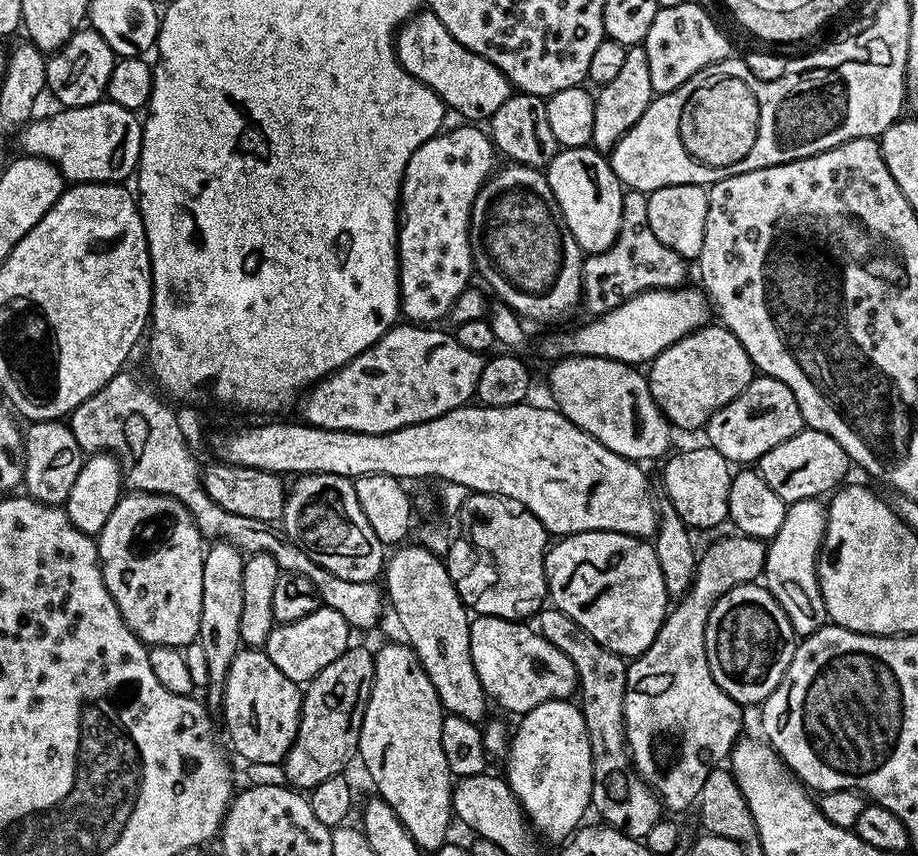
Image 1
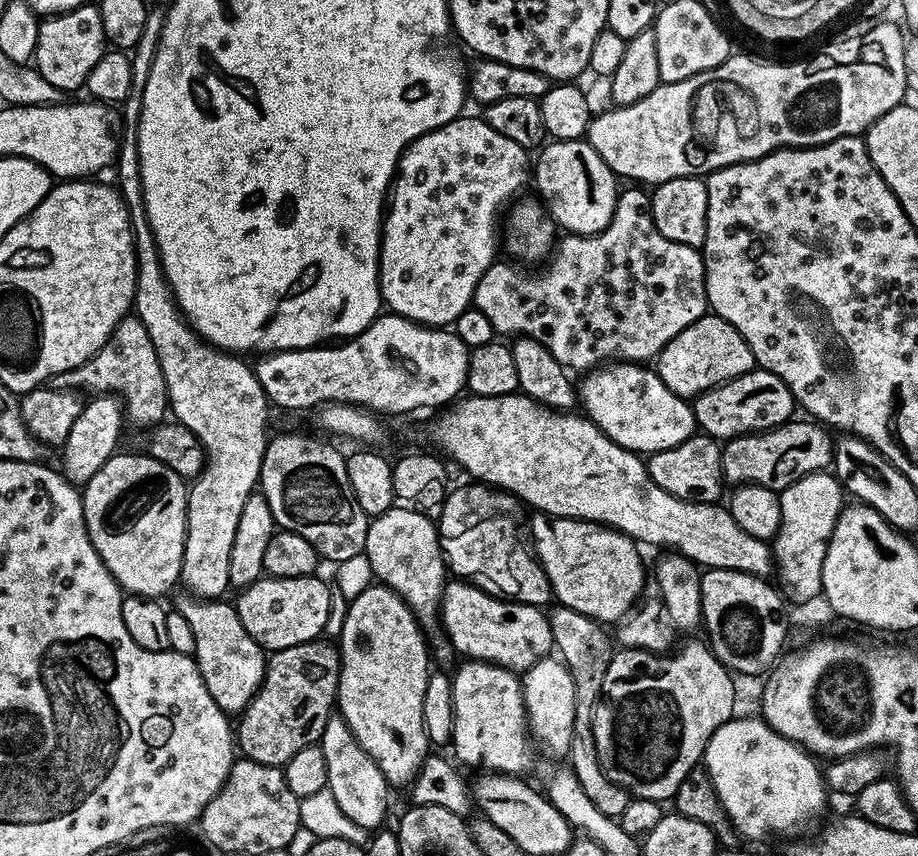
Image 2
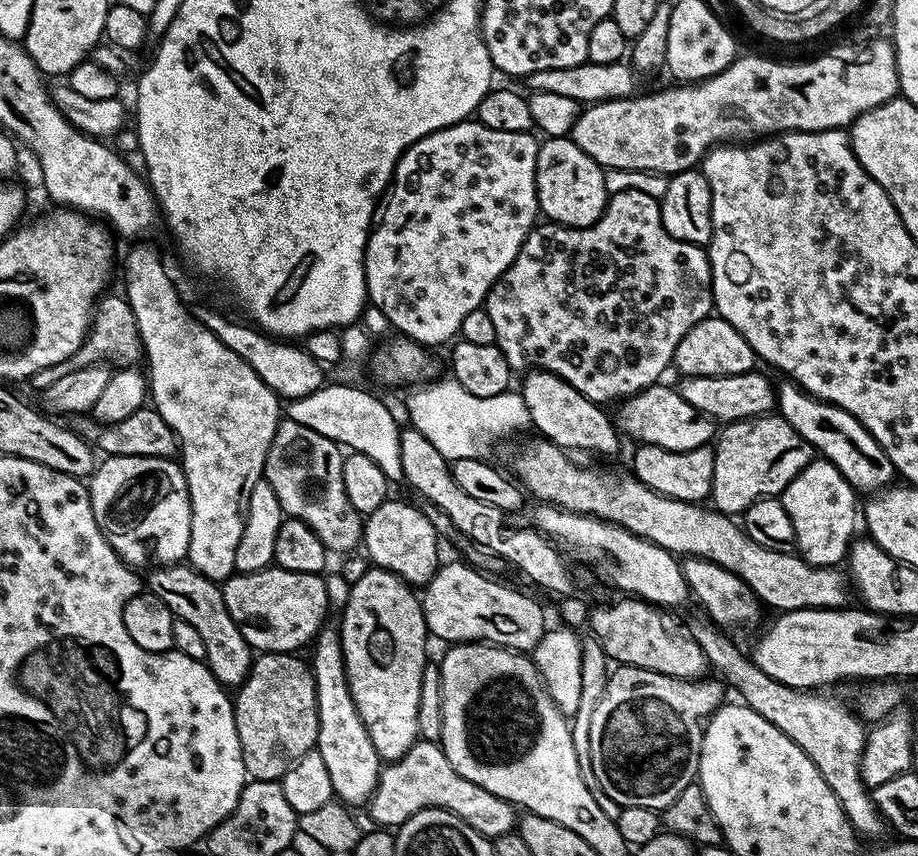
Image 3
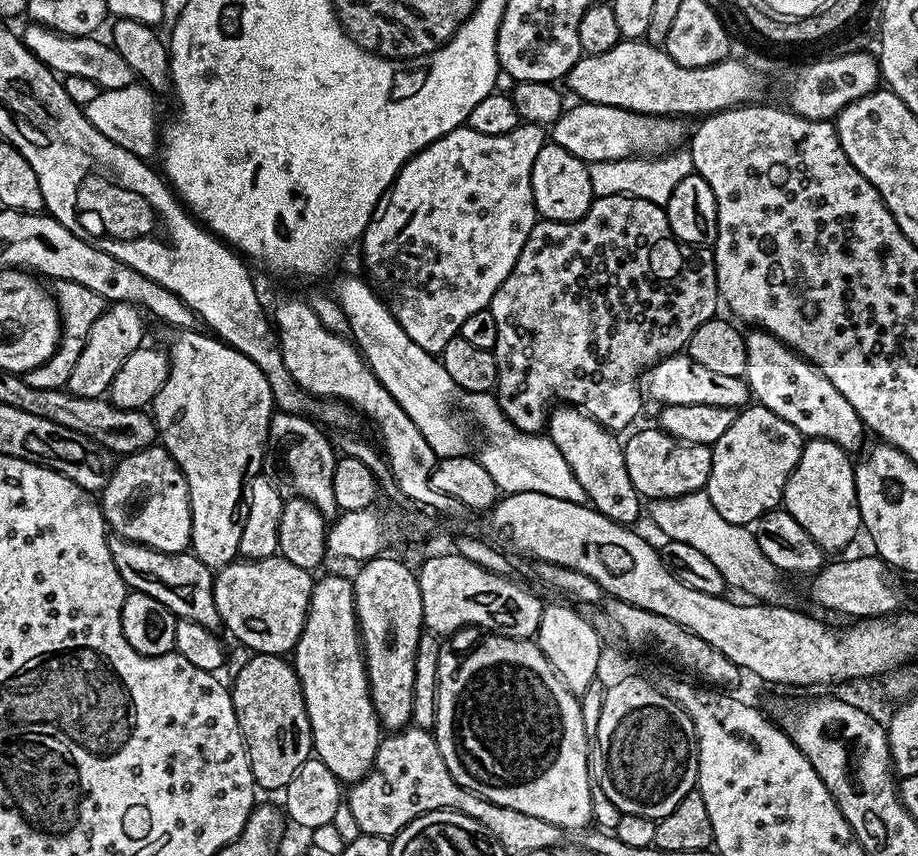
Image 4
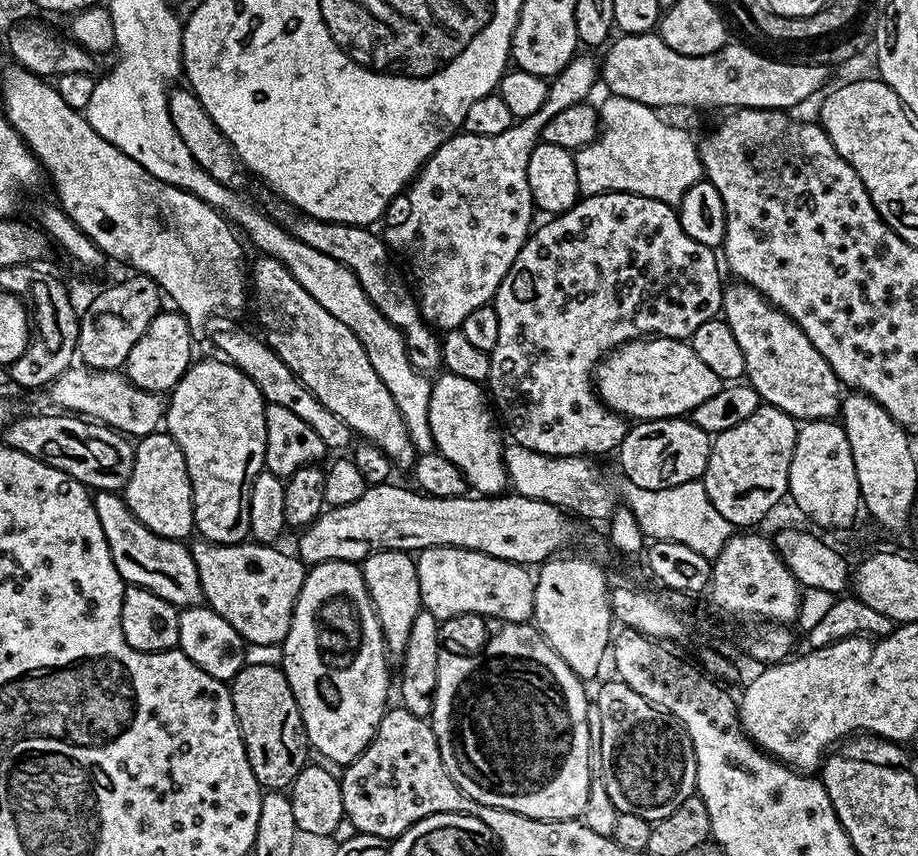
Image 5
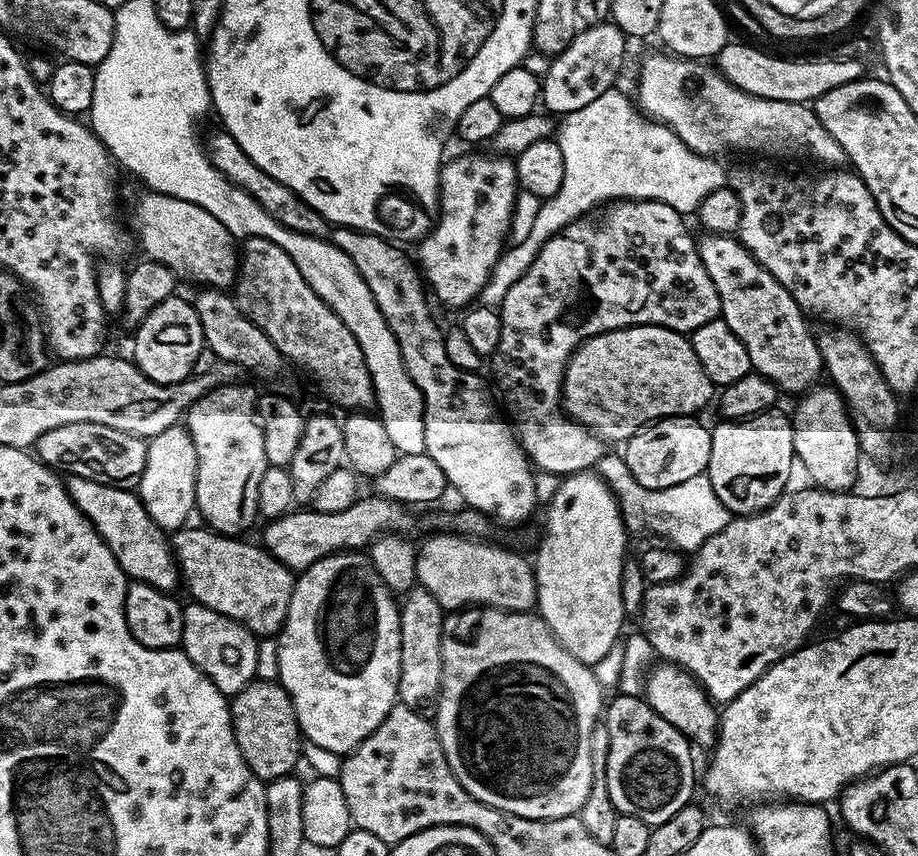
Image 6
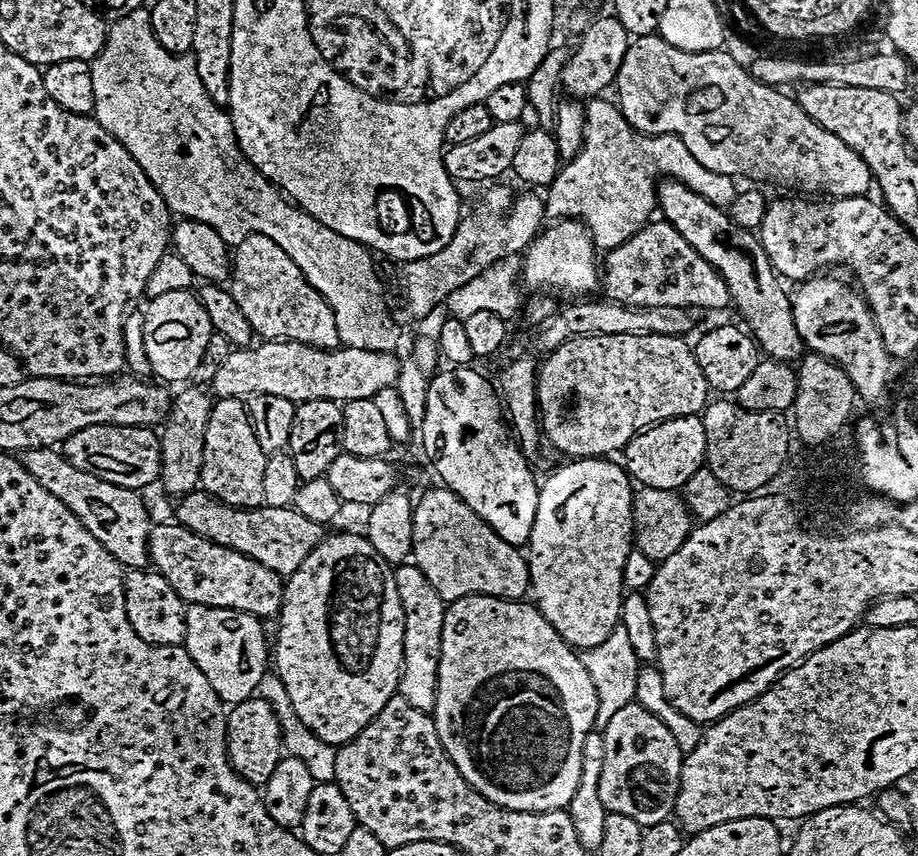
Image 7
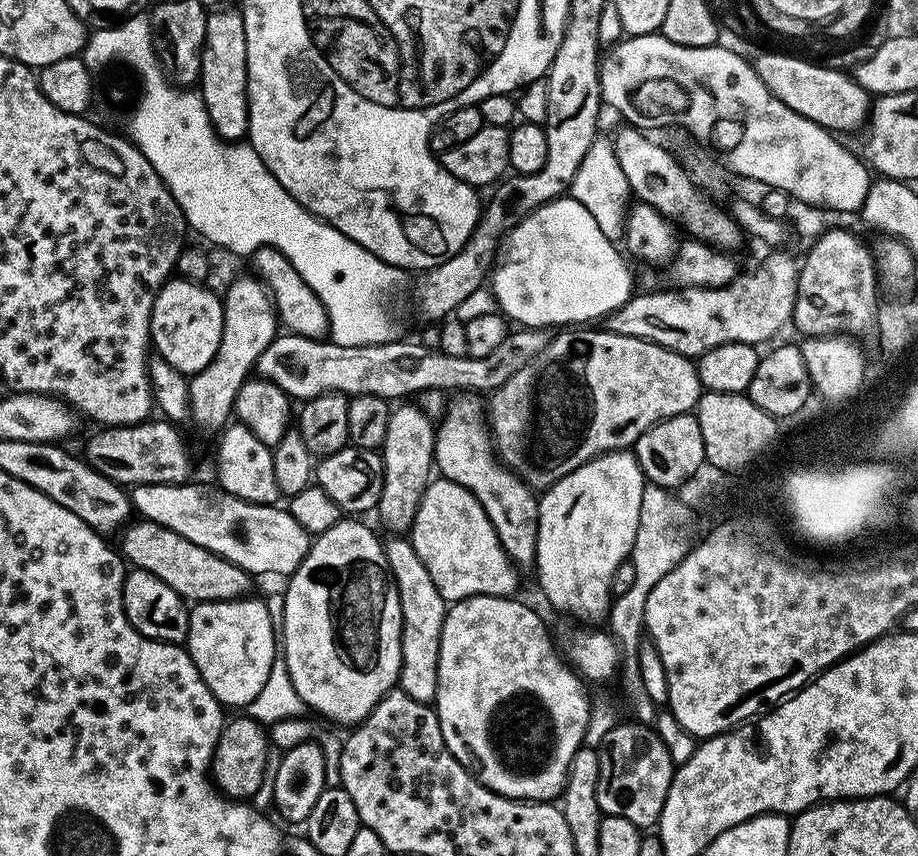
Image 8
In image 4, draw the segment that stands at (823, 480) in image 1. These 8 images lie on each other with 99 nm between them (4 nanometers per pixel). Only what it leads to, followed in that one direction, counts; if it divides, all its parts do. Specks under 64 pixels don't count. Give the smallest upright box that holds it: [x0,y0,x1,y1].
[706,402,805,526]

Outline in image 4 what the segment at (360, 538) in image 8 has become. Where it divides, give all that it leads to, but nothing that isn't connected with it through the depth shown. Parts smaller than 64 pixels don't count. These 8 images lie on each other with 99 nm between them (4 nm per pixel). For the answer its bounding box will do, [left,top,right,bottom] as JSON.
[294,576,382,786]

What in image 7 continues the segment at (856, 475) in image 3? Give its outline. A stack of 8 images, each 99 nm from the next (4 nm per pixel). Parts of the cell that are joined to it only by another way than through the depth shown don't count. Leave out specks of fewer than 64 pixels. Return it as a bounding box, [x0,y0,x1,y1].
[657,178,806,363]

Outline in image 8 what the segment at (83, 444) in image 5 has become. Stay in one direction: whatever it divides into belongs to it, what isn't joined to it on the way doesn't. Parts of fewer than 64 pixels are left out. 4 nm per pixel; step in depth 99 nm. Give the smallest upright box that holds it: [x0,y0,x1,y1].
[86,418,192,484]

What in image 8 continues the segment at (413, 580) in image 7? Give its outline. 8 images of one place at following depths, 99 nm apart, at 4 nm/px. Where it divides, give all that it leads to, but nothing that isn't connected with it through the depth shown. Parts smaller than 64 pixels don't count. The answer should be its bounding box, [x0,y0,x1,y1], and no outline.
[383,534,446,705]

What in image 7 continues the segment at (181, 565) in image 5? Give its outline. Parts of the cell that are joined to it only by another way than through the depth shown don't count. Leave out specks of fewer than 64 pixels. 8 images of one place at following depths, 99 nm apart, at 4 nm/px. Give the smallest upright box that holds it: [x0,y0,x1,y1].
[22,447,154,569]

